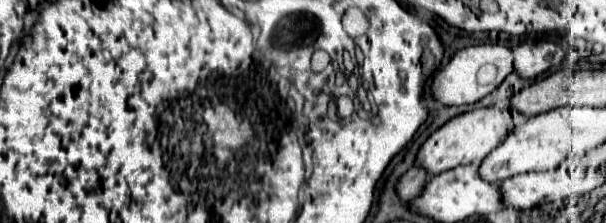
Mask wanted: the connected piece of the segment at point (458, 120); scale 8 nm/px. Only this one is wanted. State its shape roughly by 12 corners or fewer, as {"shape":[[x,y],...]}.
{"shape":[[507,108],[455,116],[421,144],[435,176],[479,164],[511,128]]}

